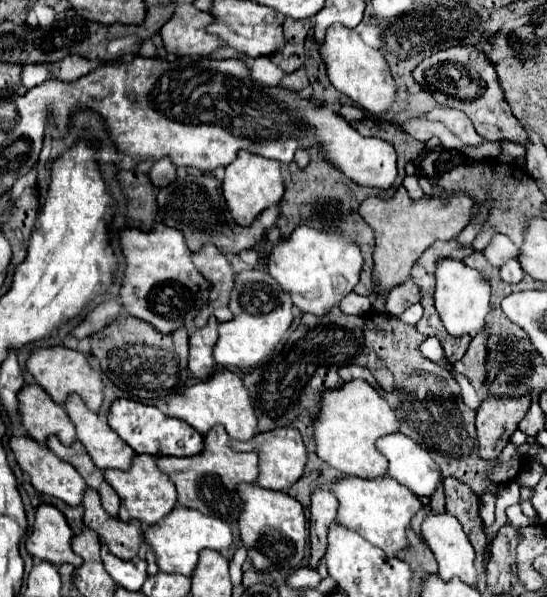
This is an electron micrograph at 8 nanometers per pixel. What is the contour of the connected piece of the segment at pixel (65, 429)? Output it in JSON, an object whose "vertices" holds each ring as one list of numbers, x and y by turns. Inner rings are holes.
{"vertices":[[37,383,25,385,17,393,17,401,19,421,35,441,43,445,49,435,57,435,63,445,75,441,75,427,63,405,55,403]]}

